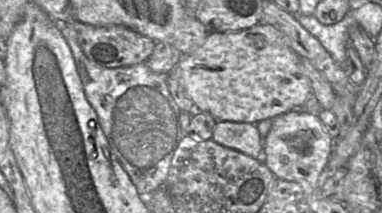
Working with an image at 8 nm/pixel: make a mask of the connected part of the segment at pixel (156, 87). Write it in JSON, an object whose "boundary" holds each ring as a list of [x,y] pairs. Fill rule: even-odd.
{"boundary":[[[68,24],[58,25],[71,50],[86,99],[97,114],[112,153],[138,193],[152,195],[165,185],[173,154],[184,137],[181,109],[169,92],[167,74],[153,72],[146,62],[114,69],[100,67],[84,55],[75,30]]]}

